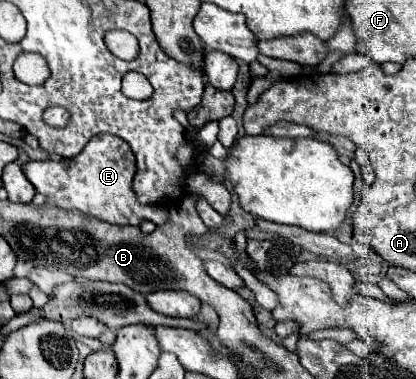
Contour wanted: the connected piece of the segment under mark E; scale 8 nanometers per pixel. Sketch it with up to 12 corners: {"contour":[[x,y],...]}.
{"contour":[[92,137],[72,159],[28,161],[44,205],[112,225],[164,225],[132,191],[120,137]]}

